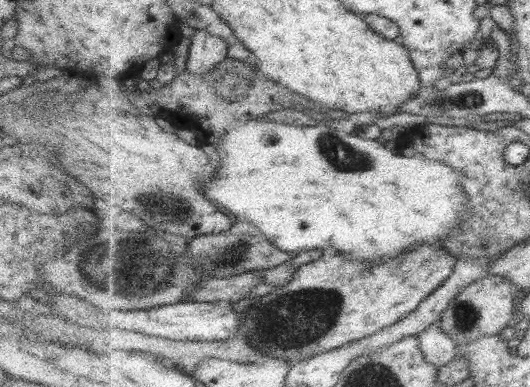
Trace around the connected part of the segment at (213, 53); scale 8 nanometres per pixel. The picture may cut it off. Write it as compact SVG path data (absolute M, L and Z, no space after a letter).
M197 30L190 39L186 69L194 75L204 75L228 57L228 43L223 37Z

